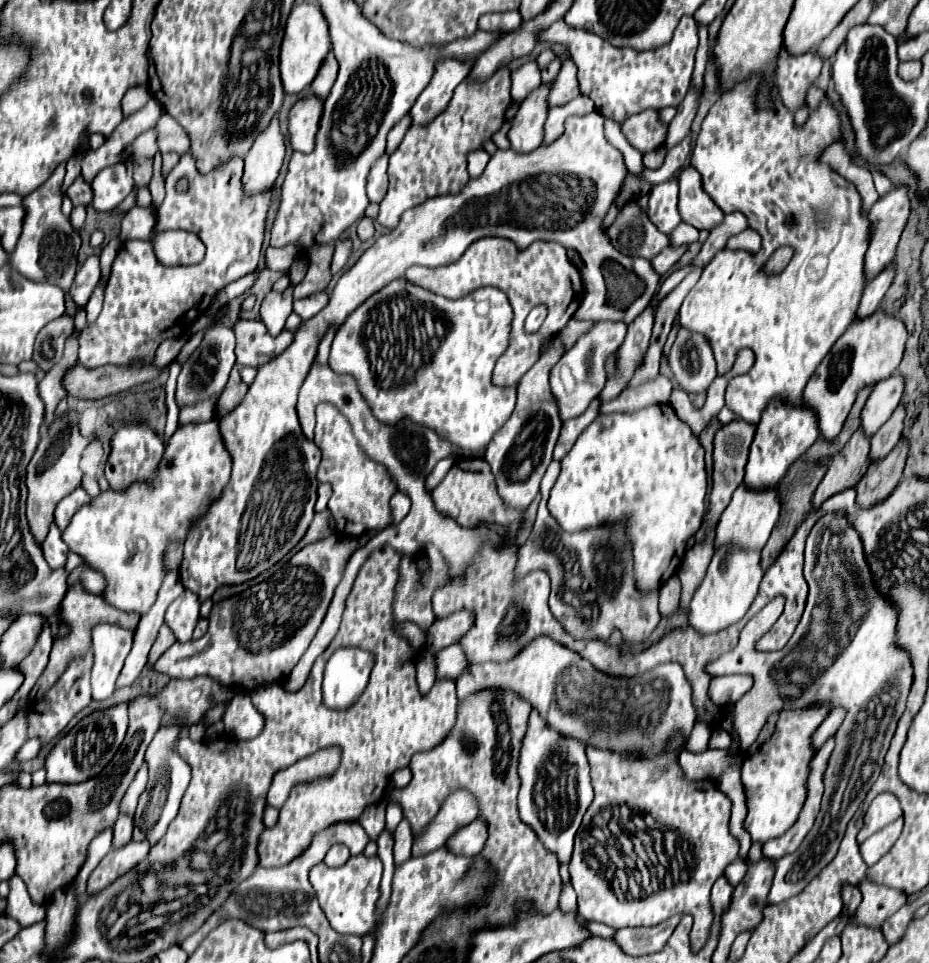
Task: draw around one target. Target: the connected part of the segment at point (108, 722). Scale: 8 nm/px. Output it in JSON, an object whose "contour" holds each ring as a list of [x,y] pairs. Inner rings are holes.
{"contour":[[[116,705],[106,711],[96,711],[84,717],[66,737],[60,737],[46,759],[46,779],[48,783],[84,783],[96,775],[112,761],[120,749],[128,729],[128,707]]]}

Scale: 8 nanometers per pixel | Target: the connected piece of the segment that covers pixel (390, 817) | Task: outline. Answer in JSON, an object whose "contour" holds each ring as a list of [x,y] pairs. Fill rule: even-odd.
{"contour":[[[390,802],[386,808],[386,828],[393,833],[403,818],[401,807],[395,802]]]}

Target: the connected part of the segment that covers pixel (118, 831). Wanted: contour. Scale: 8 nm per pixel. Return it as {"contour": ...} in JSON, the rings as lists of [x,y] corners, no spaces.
{"contour":[[[122,813],[114,825],[114,847],[122,847],[132,839],[132,829],[134,829],[134,819],[128,813]]]}

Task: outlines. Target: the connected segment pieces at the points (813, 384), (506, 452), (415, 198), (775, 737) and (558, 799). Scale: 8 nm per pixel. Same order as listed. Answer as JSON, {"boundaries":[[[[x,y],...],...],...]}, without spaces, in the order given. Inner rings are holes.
{"boundaries":[[[[878,309],[864,319],[852,321],[852,325],[844,331],[844,335],[832,345],[832,351],[812,373],[812,379],[808,381],[802,395],[804,403],[812,407],[814,413],[818,415],[820,433],[826,439],[834,439],[842,431],[842,425],[852,409],[856,393],[862,387],[878,383],[890,377],[898,369],[906,347],[906,339],[908,333],[904,323]]],[[[556,337],[542,353],[538,363],[522,377],[518,385],[518,403],[516,403],[516,411],[512,413],[512,419],[508,419],[508,423],[504,423],[504,427],[492,437],[492,443],[488,443],[484,461],[488,461],[488,465],[492,467],[492,473],[498,483],[498,491],[506,501],[506,505],[526,509],[532,503],[532,499],[538,495],[538,487],[544,477],[544,471],[552,461],[552,451],[560,435],[562,419],[558,415],[558,403],[550,391],[548,377],[552,367],[562,359],[562,355],[564,355],[564,343],[560,337]]],[[[500,67],[486,81],[462,81],[448,107],[426,125],[412,125],[398,149],[390,155],[388,177],[390,187],[386,197],[380,201],[378,223],[394,229],[406,209],[412,209],[436,195],[458,193],[470,179],[466,171],[466,153],[482,147],[484,139],[490,139],[504,121],[504,111],[510,97],[510,69]]],[[[812,705],[800,711],[772,713],[758,739],[744,751],[742,785],[748,807],[744,829],[750,833],[752,841],[766,843],[768,839],[780,837],[792,827],[792,821],[798,819],[808,793],[806,779],[810,773],[810,761],[816,753],[812,749],[812,735],[828,717],[828,713],[828,705]]],[[[532,709],[528,717],[528,729],[520,747],[518,777],[520,819],[524,819],[524,823],[532,827],[532,831],[536,831],[538,839],[544,843],[546,849],[558,855],[560,863],[568,863],[572,855],[574,835],[580,827],[582,815],[594,799],[590,783],[590,765],[584,753],[584,743],[554,731],[548,725],[548,721],[542,719],[536,709]]]]}

